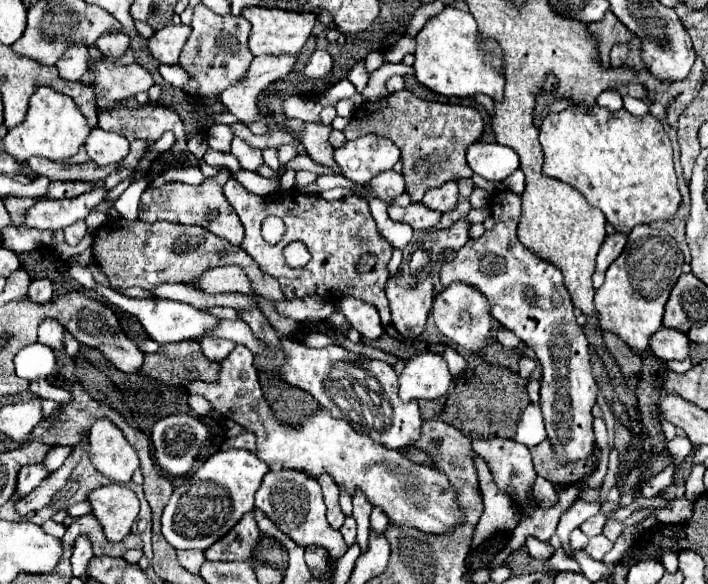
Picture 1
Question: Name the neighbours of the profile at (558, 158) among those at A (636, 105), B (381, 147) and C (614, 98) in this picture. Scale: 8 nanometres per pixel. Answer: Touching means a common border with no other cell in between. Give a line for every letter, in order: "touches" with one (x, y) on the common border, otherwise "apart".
A: touches (633, 114)
B: apart
C: touches (608, 108)

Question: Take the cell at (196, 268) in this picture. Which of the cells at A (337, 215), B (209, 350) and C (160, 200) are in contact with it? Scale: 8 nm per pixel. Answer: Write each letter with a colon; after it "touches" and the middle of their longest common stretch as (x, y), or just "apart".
A: touches (263, 271)
B: apart
C: touches (193, 225)

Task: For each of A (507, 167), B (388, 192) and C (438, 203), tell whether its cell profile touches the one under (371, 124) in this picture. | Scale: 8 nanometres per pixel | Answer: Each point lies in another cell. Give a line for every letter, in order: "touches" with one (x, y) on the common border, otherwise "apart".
A: touches (467, 160)
B: touches (403, 181)
C: touches (436, 187)

